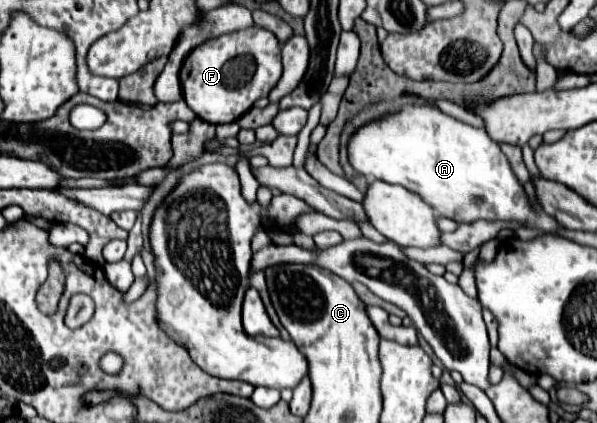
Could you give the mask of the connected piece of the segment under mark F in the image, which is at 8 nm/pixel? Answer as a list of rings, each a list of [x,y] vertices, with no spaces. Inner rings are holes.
[[[258,26],[210,38],[196,46],[180,68],[180,84],[186,104],[198,118],[210,124],[236,122],[252,104],[268,96],[282,74],[280,44],[276,36]]]

